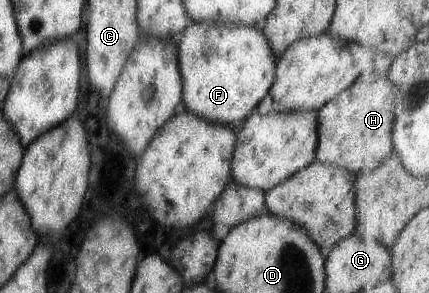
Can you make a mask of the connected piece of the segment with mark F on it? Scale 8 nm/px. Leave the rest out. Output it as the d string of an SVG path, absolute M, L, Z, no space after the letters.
M191 21L178 43L181 107L206 122L238 128L274 84L276 66L277 58L260 26Z

